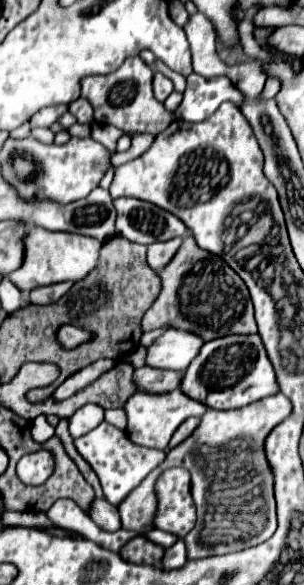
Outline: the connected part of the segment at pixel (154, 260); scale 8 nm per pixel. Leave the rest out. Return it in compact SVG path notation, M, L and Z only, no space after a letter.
M172 238L172 240L168 240L168 242L150 244L150 246L148 246L148 254L146 254L150 268L156 270L156 272L158 272L160 268L164 268L164 266L172 260L172 254L176 254L176 250L180 248L180 244L182 244L182 238Z

